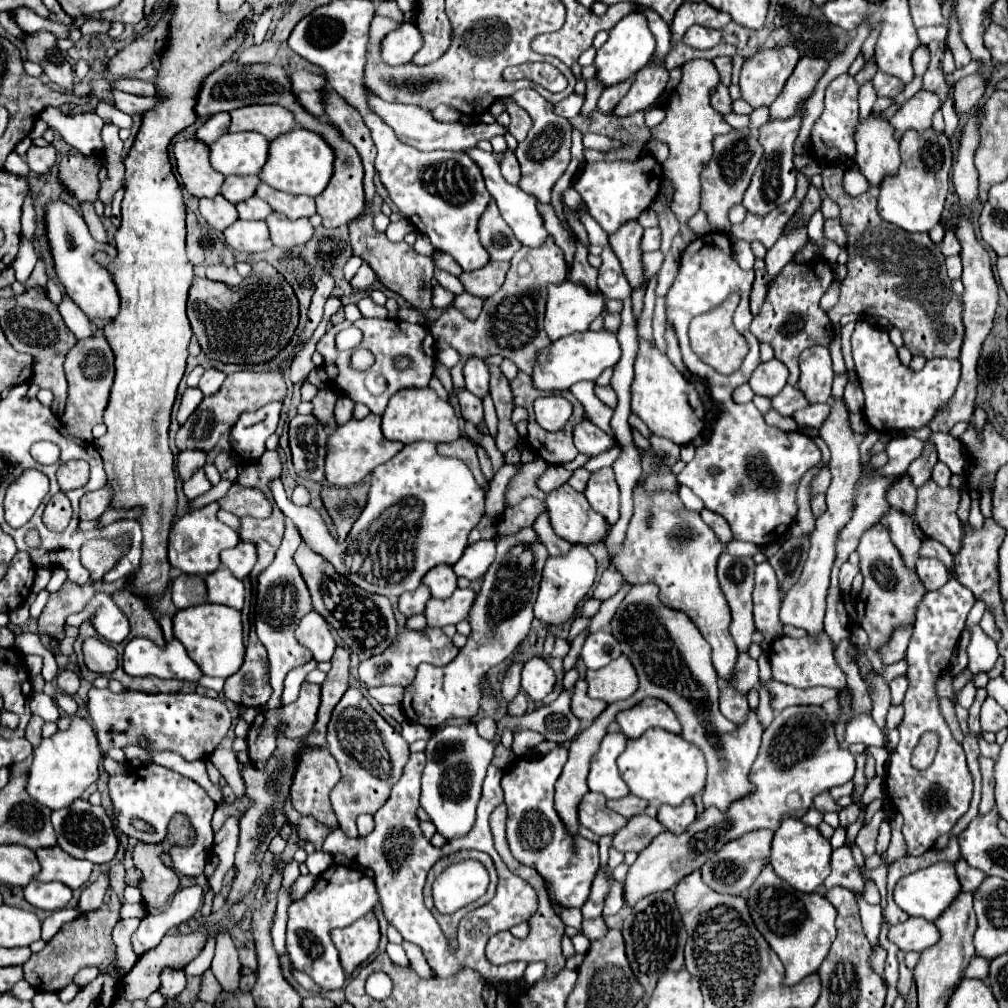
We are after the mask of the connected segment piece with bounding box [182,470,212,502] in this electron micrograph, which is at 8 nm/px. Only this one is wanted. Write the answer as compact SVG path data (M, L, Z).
M198 470L190 480L186 480L184 482L184 486L182 486L182 490L184 490L184 496L186 496L186 500L188 502L192 502L194 498L198 498L200 494L204 494L204 492L208 492L212 488L212 484L208 482L208 478L206 478L206 474L204 474L204 470Z

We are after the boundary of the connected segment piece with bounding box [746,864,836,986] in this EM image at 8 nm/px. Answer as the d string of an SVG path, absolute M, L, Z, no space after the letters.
M770 864L764 866L756 882L750 886L746 900L758 932L766 938L786 968L784 986L792 986L814 974L836 938L836 908L818 892L802 894L792 890L792 886L788 886L788 882L784 882Z

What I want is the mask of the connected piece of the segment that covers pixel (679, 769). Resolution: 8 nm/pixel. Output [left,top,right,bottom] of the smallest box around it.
[618,728,706,806]

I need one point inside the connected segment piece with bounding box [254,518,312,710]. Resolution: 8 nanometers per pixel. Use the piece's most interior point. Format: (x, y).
(283, 598)

